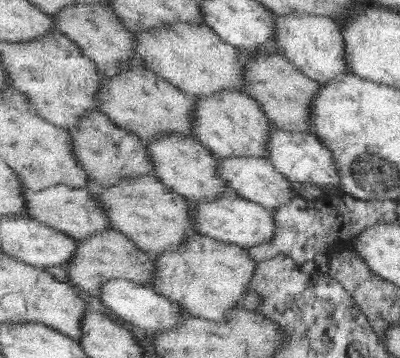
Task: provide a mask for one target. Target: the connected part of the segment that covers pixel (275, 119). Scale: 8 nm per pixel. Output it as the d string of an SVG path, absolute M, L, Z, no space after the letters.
M257 49L255 57L247 60L247 73L243 91L261 103L267 116L276 128L295 133L310 134L312 119L312 100L321 87L320 83L308 77L297 68L288 57Z

